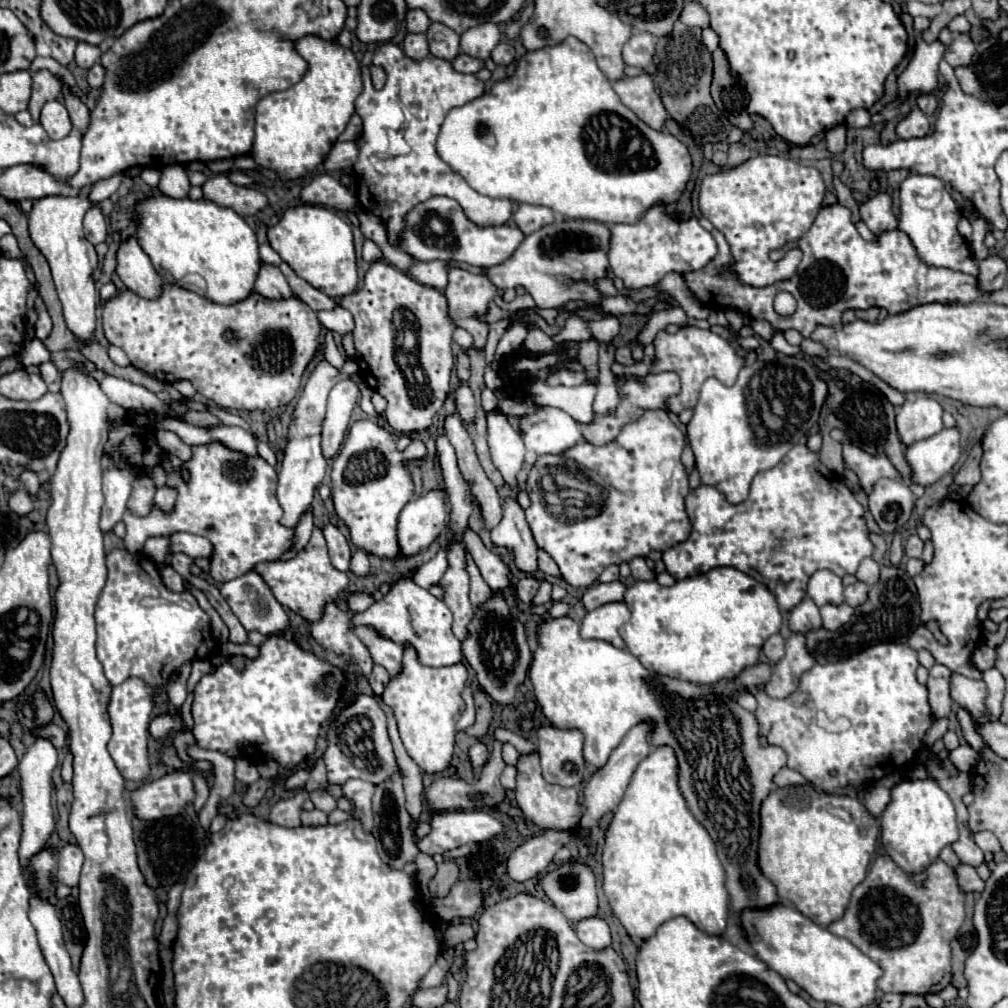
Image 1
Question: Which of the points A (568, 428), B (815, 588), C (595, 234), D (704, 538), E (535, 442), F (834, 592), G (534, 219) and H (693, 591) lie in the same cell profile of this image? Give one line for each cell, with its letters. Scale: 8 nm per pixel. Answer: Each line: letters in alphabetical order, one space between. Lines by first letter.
A E
B F
C
D
G
H

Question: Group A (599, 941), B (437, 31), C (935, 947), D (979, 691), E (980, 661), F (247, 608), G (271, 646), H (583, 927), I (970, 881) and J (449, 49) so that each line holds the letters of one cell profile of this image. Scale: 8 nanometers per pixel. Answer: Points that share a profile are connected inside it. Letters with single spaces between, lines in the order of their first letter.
A H
B J
C
D
E
F
G
I

